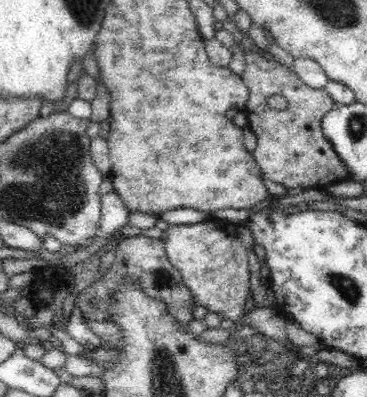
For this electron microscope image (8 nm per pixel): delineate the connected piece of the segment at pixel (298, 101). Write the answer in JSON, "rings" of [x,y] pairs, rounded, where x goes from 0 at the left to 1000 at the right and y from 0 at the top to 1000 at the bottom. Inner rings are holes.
{"rings":[[[676,131],[665,139],[668,179],[657,191],[678,239],[662,272],[673,317],[700,350],[687,385],[706,431],[730,451],[768,466],[823,476],[880,476],[896,463],[937,453],[946,423],[880,343],[877,295],[910,267],[883,224],[853,227],[826,212],[801,176],[777,176],[717,134]],[[733,239],[771,239],[785,254],[774,280],[738,277],[722,249]]]}

